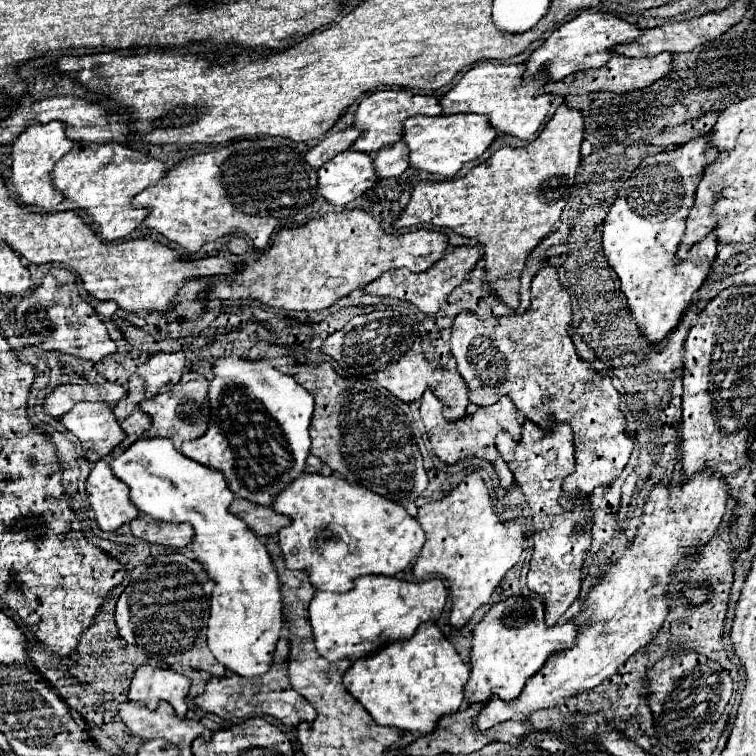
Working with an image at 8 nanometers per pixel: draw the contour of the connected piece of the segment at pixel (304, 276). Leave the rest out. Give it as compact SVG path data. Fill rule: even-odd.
M361 209L329 213L301 227L281 229L265 251L249 249L245 263L251 271L231 279L231 291L215 283L217 293L213 293L213 299L257 299L279 309L323 311L387 271L407 267L421 273L445 257L447 251L447 235L439 231L422 228L405 235L389 235L371 213Z

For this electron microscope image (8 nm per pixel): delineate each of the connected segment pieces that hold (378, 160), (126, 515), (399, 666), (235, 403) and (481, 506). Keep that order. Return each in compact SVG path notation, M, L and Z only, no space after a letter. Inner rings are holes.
M403 141L381 147L373 157L373 169L381 179L399 177L407 167L407 147L403 147Z
M97 461L87 477L87 497L101 531L115 531L139 515L127 485L119 483L105 461Z
M421 623L407 641L391 641L367 657L355 659L343 675L347 691L371 713L375 723L411 733L427 733L441 715L457 711L467 681L469 667L433 623Z
M237 355L217 357L213 367L213 379L209 381L209 427L205 435L181 445L181 453L197 463L219 469L225 475L229 489L257 505L271 505L275 497L293 483L305 471L305 459L309 455L311 437L309 425L313 415L313 395L293 377L279 373L271 367L269 359L243 359Z
M477 471L469 473L447 497L419 507L417 521L421 523L427 541L413 565L413 575L417 579L429 575L447 579L453 599L451 625L461 629L477 609L489 603L493 589L519 561L525 539L523 525L517 519L501 519L487 493L485 481Z

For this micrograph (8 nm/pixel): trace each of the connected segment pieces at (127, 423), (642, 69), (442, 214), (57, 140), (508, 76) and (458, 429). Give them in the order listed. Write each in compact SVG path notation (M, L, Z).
M135 409L123 423L121 423L123 431L127 433L125 441L121 443L121 447L129 447L131 443L135 443L137 439L141 439L145 435L145 431L149 431L151 427L151 417L147 417L141 409Z
M661 53L655 57L643 57L643 59L635 59L635 57L623 57L623 55L611 55L611 59L599 67L599 69L587 69L587 71L579 71L575 75L565 77L563 81L559 81L559 93L567 95L567 93L587 93L587 91L613 91L613 93L627 93L633 89L641 89L651 85L653 81L661 79L661 77L669 76L671 73L671 55L669 53Z
M561 103L555 115L549 119L547 127L539 133L539 137L531 145L519 147L519 149L503 147L493 153L491 165L481 163L461 179L419 183L413 189L409 205L405 207L401 217L395 221L395 227L399 229L421 227L421 219L427 219L427 223L435 227L449 227L459 235L475 237L483 245L483 257L487 261L485 281L489 283L489 287L495 287L495 293L497 297L501 297L501 301L505 301L511 309L517 309L521 303L519 279L521 279L525 261L531 255L531 251L539 245L539 241L559 221L559 215L567 205L571 191L575 187L577 167L581 165L581 143L585 139L583 133L585 133L583 113L579 109L571 109L565 103Z
M49 121L49 123L27 123L27 127L21 131L21 135L11 143L11 183L17 199L39 213L53 211L55 205L63 201L63 195L55 191L51 183L51 171L53 165L73 147L73 141L65 139L65 127L61 121Z
M477 63L473 69L469 69L461 81L447 91L441 99L439 105L443 107L443 115L451 115L451 113L483 113L489 117L489 125L499 131L499 133L507 133L515 139L531 139L549 109L551 103L551 95L539 95L535 99L537 93L537 85L529 87L523 83L523 73L525 73L525 65L495 65L495 63Z
M427 389L423 393L423 397L421 397L421 417L423 417L423 423L425 423L433 453L443 463L455 463L455 461L459 461L459 459L463 459L467 455L477 455L477 457L483 457L483 459L487 459L491 463L499 463L501 487L509 489L511 483L513 483L513 473L511 473L511 469L507 467L507 463L503 461L501 453L495 447L495 435L499 431L503 431L503 429L509 431L515 439L519 439L519 435L521 435L521 423L517 419L517 409L511 403L511 399L501 397L497 403L493 403L489 407L481 407L477 413L473 413L469 417L461 417L457 421L447 421L443 417L443 409L445 409L445 403L439 397L435 397L431 389Z

